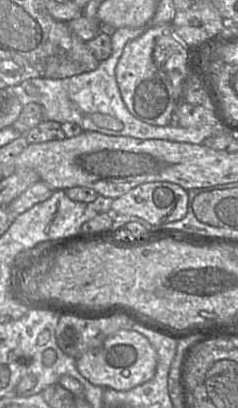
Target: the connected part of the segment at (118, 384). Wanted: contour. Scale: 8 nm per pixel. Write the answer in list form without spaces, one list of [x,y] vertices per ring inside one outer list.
[[[120,330],[96,348],[76,359],[79,373],[91,384],[128,391],[151,380],[156,372],[157,353],[149,340],[134,330]]]

